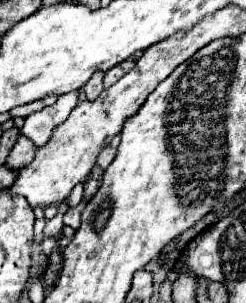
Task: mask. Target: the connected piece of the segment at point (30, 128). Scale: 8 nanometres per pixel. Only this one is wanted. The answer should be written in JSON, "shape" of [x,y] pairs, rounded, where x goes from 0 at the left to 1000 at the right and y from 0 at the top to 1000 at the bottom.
{"shape":[[[280,304],[264,317],[240,317],[215,350],[183,350],[175,363],[118,376],[102,389],[85,436],[110,455],[126,455],[142,482],[175,482],[199,462],[215,416],[248,409],[289,376],[313,330],[321,330],[321,304]]]}

